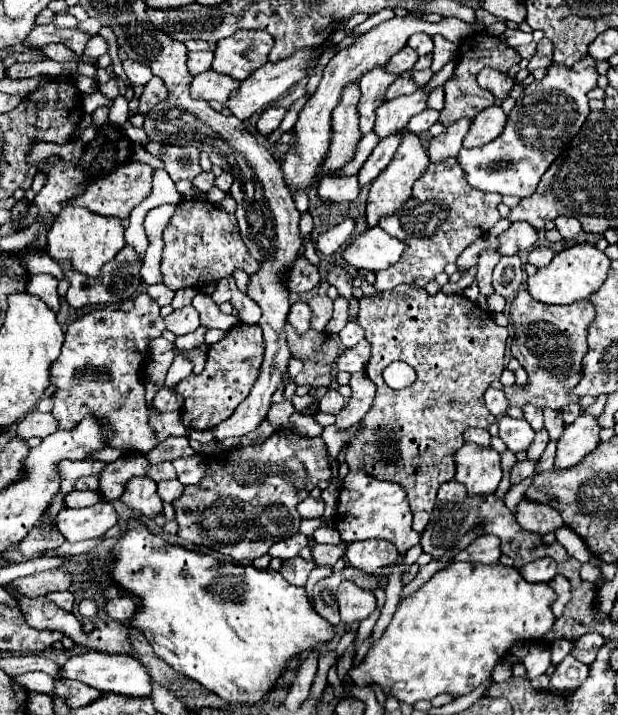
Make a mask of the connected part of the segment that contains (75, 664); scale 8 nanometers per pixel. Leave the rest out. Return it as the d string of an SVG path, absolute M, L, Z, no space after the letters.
M98 651L76 655L76 657L70 657L66 665L62 667L62 677L76 679L98 691L114 691L122 695L150 695L152 693L150 669L140 659L130 657L130 655L108 655L108 653L98 653Z

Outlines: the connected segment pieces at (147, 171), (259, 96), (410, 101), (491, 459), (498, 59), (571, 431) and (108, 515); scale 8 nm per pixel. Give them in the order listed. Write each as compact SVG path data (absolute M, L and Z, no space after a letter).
M128 161L124 165L118 165L114 171L94 179L84 195L66 201L64 207L74 207L74 205L76 207L86 207L86 209L92 209L98 215L116 217L116 219L124 221L124 219L128 219L132 209L136 205L140 205L150 195L150 191L152 191L152 173L154 173L154 169L150 165L146 165L146 163Z
M300 49L300 53L294 53L288 59L282 59L278 63L266 63L264 67L256 69L256 73L252 73L248 79L240 81L240 87L236 91L232 91L230 99L226 101L226 109L230 109L232 115L236 115L240 121L246 121L248 117L252 117L260 107L276 101L278 97L282 97L292 85L296 85L302 77L306 77L306 69L308 69L308 61L318 57L320 49Z
M424 85L410 95L384 101L380 109L376 109L374 131L378 133L378 137L388 137L396 131L404 131L410 117L424 111L426 103L428 103L428 91Z
M466 443L456 451L456 481L460 481L470 497L476 495L492 495L502 479L500 469L500 453L492 447L482 449L478 445Z
M470 35L460 43L460 57L458 57L458 67L454 71L454 75L444 83L444 91L446 91L446 105L440 111L440 123L444 127L452 125L454 121L462 119L462 117L476 117L478 111L494 105L494 95L488 89L482 89L476 83L476 75L480 69L484 67L492 67L498 71L508 71L512 65L520 63L520 55L508 47L502 39L498 37L490 37L490 35Z
M580 415L574 423L564 427L564 435L558 441L556 453L556 469L568 469L580 461L580 457L588 455L598 443L598 417L594 415Z
M98 503L88 509L64 509L56 519L58 531L68 541L82 541L104 535L118 523L118 513L112 503Z

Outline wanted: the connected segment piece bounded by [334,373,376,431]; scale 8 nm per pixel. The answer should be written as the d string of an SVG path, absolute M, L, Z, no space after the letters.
M366 373L352 375L350 387L352 387L352 397L346 403L346 407L336 415L336 423L334 423L340 431L346 431L352 425L356 425L358 421L362 421L364 413L372 405L374 393L376 393L376 385L366 377Z

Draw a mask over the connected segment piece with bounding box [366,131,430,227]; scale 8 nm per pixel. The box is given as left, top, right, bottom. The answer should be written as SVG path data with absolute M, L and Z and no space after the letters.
M406 131L396 155L388 163L388 169L384 169L384 173L380 173L376 177L376 181L372 181L372 185L370 185L368 203L366 203L366 223L368 223L368 227L376 227L382 217L396 215L402 209L402 205L408 201L408 197L412 193L414 181L424 175L428 165L430 165L430 161L428 161L426 151L420 145L420 139L414 133Z

